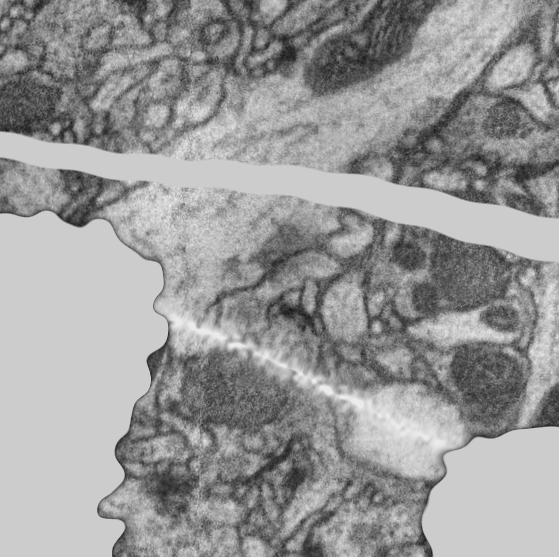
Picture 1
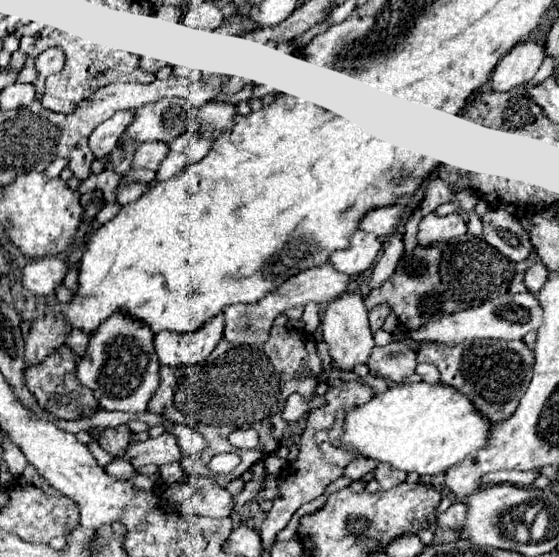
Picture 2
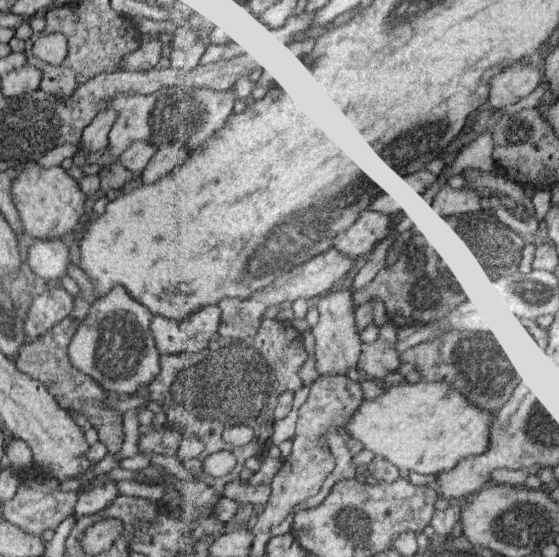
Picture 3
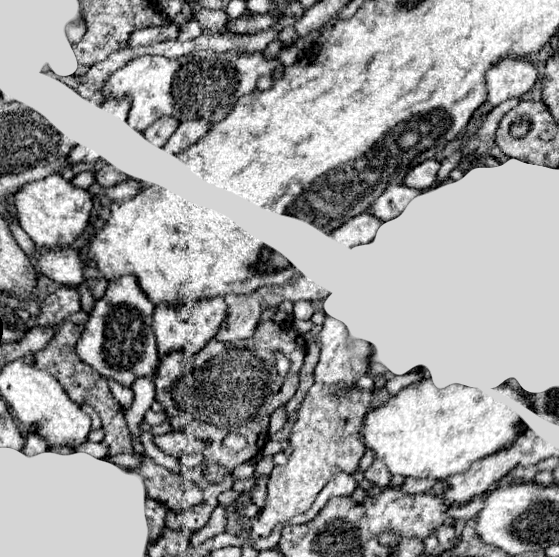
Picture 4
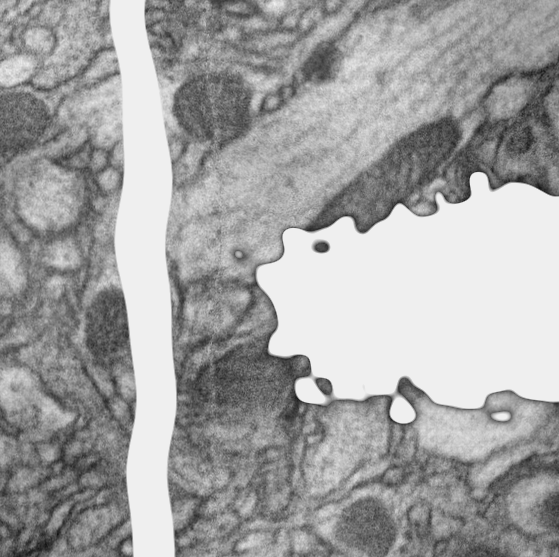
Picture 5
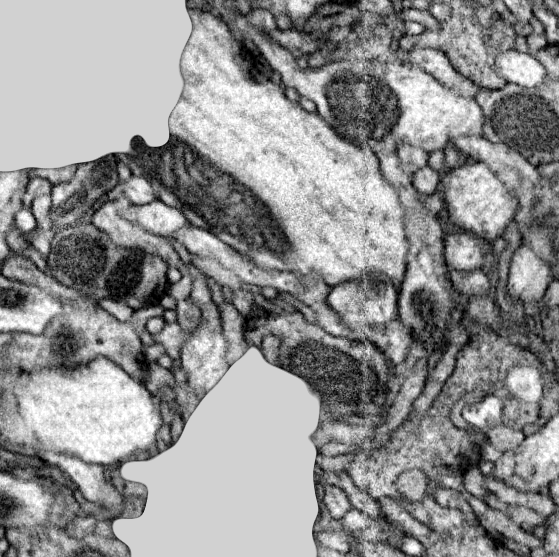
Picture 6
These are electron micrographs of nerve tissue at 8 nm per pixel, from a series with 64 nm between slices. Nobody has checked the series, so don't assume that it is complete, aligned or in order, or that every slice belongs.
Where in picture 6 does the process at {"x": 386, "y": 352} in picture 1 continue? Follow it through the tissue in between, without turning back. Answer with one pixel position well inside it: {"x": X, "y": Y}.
{"x": 172, "y": 338}

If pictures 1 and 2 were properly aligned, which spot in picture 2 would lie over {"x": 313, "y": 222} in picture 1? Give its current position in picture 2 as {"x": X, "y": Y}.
{"x": 315, "y": 237}

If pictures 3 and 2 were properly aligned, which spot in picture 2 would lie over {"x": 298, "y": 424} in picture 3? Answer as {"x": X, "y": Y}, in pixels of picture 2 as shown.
{"x": 304, "y": 427}

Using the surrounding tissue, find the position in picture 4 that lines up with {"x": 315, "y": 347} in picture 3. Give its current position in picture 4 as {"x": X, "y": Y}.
{"x": 321, "y": 348}

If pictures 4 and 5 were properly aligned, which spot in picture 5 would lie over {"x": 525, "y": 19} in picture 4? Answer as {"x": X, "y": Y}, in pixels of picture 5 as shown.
{"x": 534, "y": 32}

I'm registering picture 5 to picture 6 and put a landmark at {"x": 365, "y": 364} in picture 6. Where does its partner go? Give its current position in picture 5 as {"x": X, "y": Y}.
{"x": 211, "y": 364}

